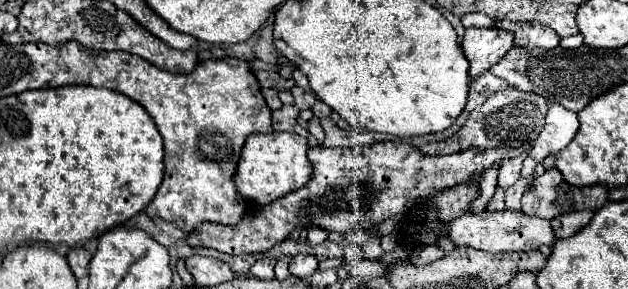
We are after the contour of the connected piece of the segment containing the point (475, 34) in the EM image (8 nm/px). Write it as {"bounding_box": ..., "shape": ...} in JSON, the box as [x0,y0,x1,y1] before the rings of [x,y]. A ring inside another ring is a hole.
{"bounding_box":[462,27,514,77],"shape":[[[468,27],[462,49],[470,61],[470,77],[486,73],[514,45],[514,33],[496,27]]]}

